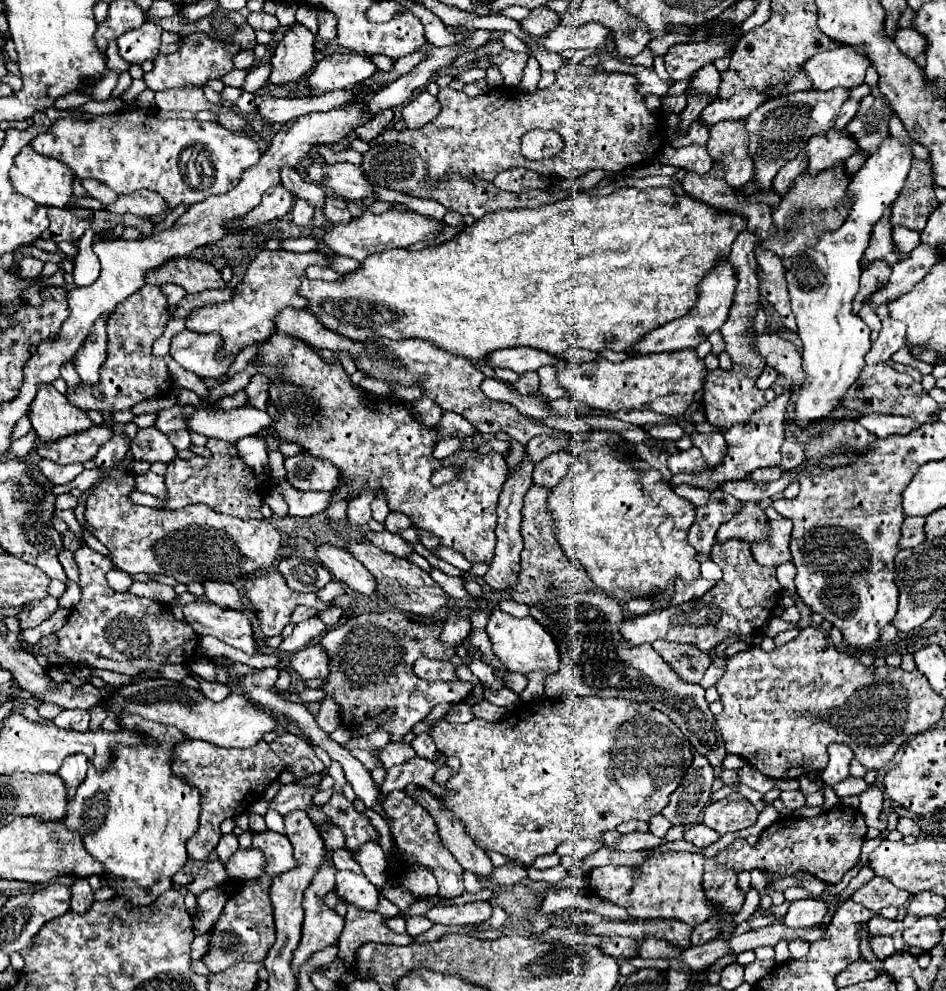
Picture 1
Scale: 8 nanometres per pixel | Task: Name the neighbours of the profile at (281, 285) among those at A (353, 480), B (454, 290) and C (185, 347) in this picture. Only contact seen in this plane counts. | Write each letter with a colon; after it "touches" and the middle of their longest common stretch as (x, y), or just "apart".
A: touches (267, 337)
B: touches (305, 298)
C: touches (220, 344)

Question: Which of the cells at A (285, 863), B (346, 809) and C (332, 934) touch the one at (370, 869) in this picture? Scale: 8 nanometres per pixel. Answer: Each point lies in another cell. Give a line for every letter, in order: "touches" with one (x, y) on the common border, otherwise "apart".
A: apart
B: touches (364, 842)
C: apart

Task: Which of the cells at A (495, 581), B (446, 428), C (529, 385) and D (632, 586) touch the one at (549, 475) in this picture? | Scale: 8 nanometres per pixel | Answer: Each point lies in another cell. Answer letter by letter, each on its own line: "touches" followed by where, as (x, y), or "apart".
A: touches (531, 475)
B: apart
C: apart
D: touches (565, 473)

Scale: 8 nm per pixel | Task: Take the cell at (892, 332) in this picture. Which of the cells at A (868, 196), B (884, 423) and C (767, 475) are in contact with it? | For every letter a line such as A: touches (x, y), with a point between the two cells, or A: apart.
A: touches (867, 353)
B: apart
C: apart

